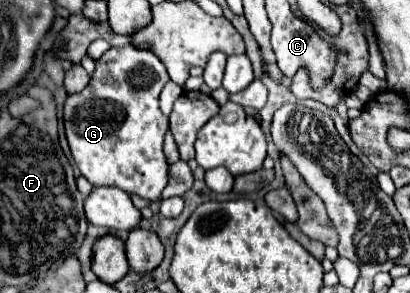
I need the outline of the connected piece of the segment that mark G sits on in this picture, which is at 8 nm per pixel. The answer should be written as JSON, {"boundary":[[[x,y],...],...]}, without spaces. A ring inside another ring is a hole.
{"boundary":[[[112,47],[96,61],[96,71],[86,89],[72,93],[64,103],[64,127],[72,149],[72,157],[80,173],[96,187],[110,185],[126,193],[136,193],[148,201],[158,201],[168,183],[168,161],[162,153],[162,141],[168,131],[168,117],[158,107],[158,95],[170,81],[164,63],[136,47]]]}

